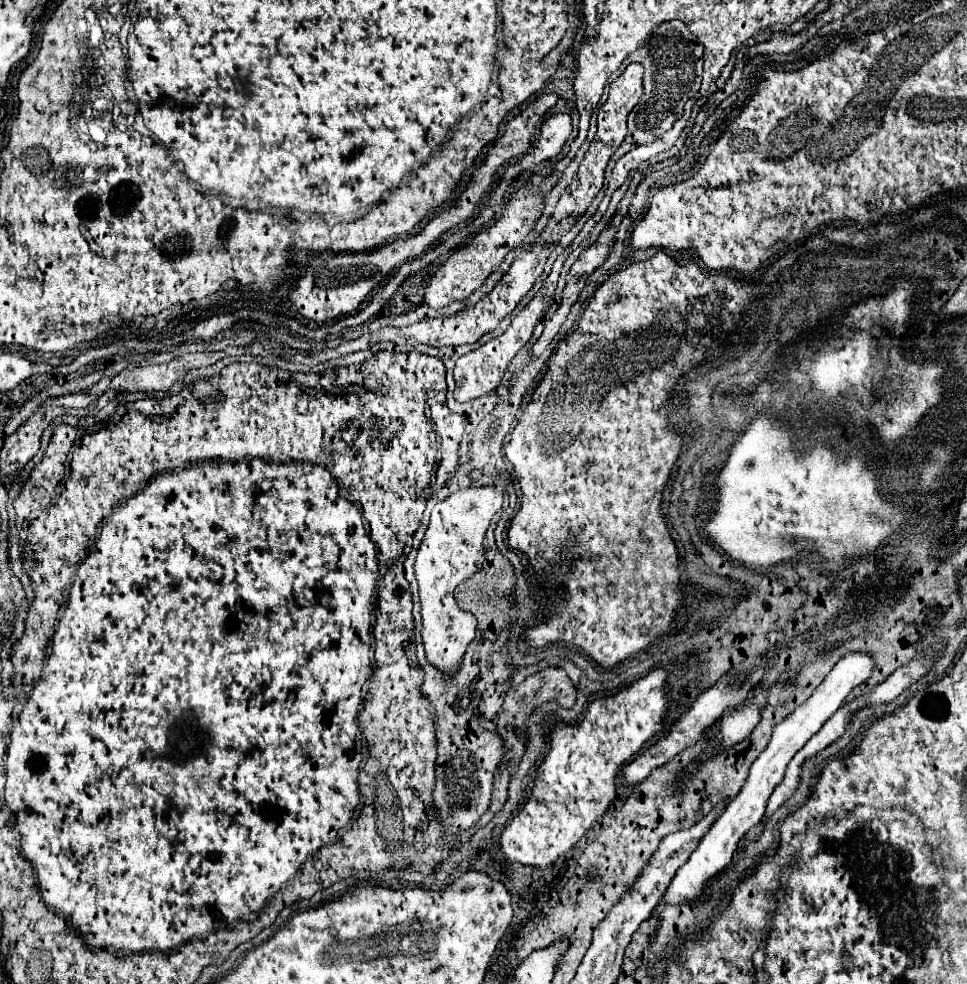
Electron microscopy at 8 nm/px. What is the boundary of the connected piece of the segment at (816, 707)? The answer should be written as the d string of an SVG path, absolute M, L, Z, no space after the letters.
M854 651L854 653L848 653L846 657L842 657L834 669L828 673L828 677L818 685L818 689L814 691L814 695L800 707L796 707L782 723L778 723L774 727L774 733L772 733L772 739L768 743L768 747L762 751L762 755L752 763L750 767L750 775L748 775L748 781L744 783L742 791L728 803L728 807L724 809L724 813L718 817L718 821L710 827L710 831L706 833L706 837L700 841L698 849L690 855L688 863L682 865L668 891L664 893L662 901L658 903L658 907L654 909L652 917L658 917L658 913L662 913L666 907L670 905L684 905L688 901L694 901L702 895L702 889L704 885L714 877L718 875L720 871L724 871L730 863L732 863L732 857L734 857L734 851L738 847L738 841L744 837L744 833L748 829L752 829L764 815L764 809L766 809L766 801L768 797L772 795L774 787L778 783L782 783L784 779L784 769L786 765L790 763L790 759L806 745L806 741L818 733L818 729L842 707L844 699L852 693L854 687L858 687L860 683L868 681L872 671L876 667L876 659L872 653L866 653L866 651Z

